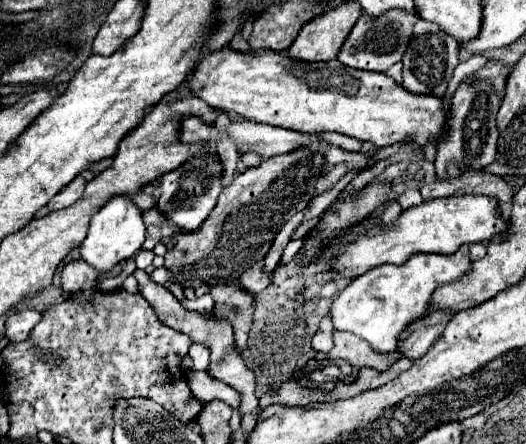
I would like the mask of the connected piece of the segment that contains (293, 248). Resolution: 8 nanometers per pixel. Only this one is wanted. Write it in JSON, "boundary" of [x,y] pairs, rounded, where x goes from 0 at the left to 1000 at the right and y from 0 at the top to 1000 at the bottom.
{"boundary":[[[567,536],[567,541],[555,541],[548,554],[544,554],[544,563],[540,563],[540,572],[536,572],[536,586],[532,586],[532,595],[544,595],[544,590],[551,590],[567,568],[570,568],[570,559],[574,559],[574,545],[578,545],[578,536]]]}

